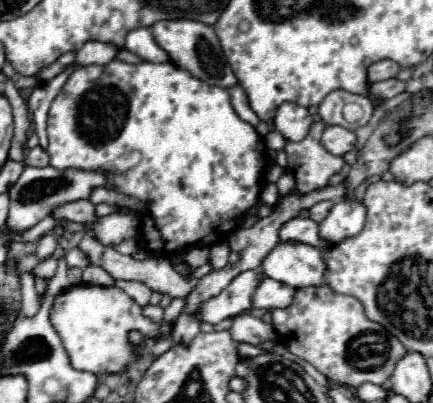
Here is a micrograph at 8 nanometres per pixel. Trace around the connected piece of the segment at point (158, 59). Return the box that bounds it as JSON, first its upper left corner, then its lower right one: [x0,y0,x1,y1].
[124,27,170,63]

